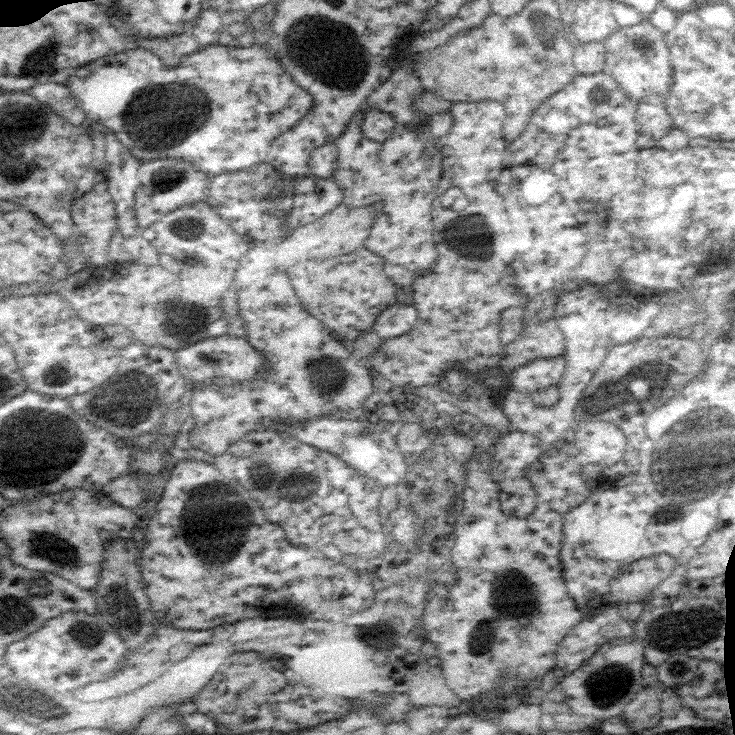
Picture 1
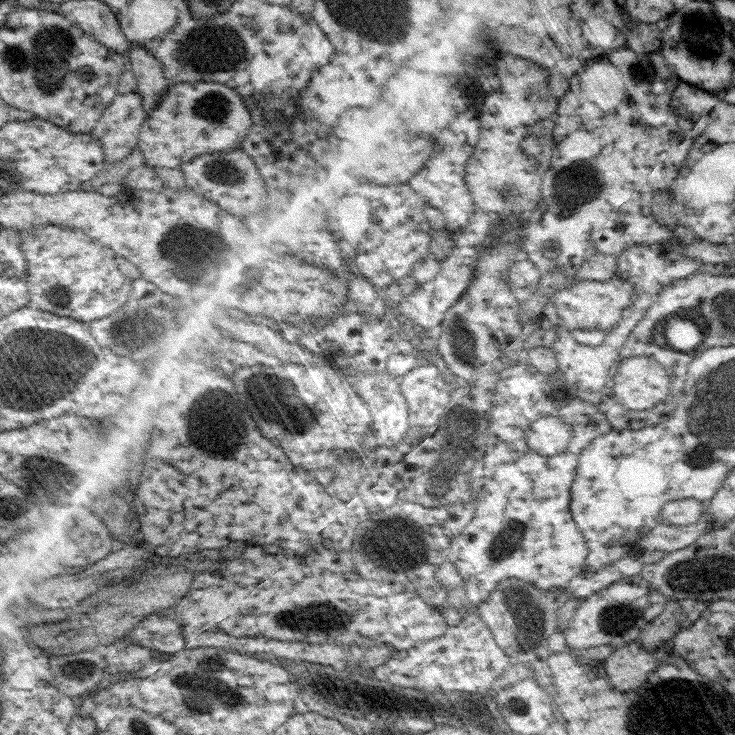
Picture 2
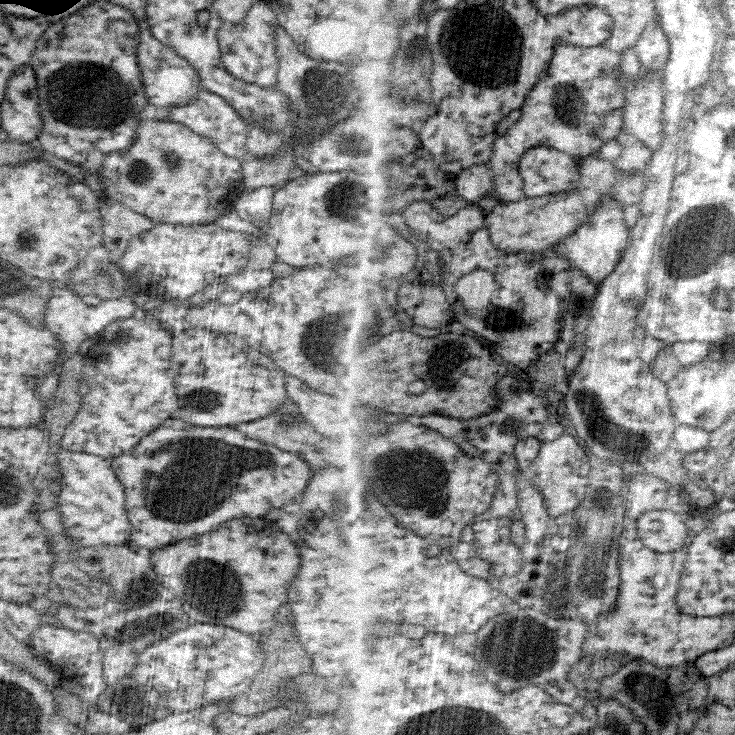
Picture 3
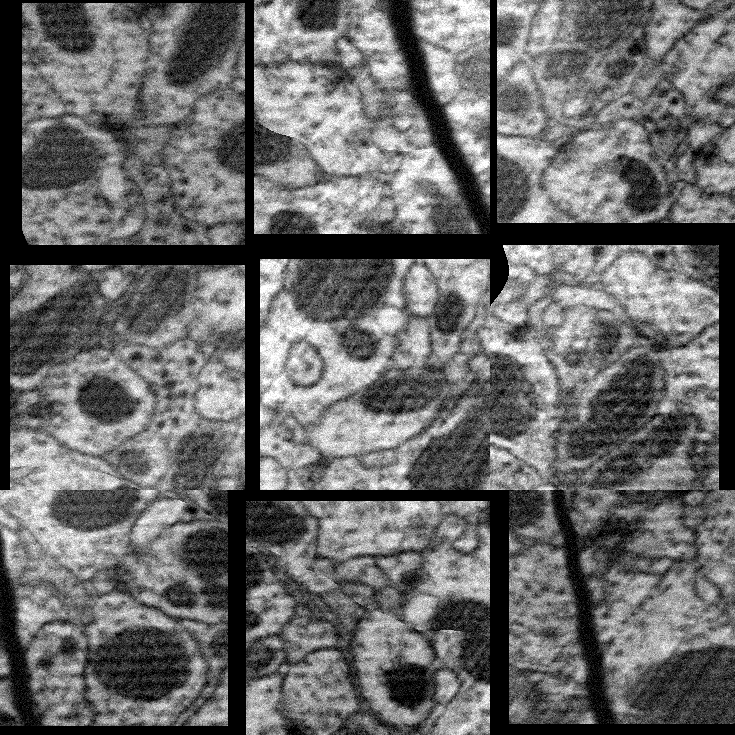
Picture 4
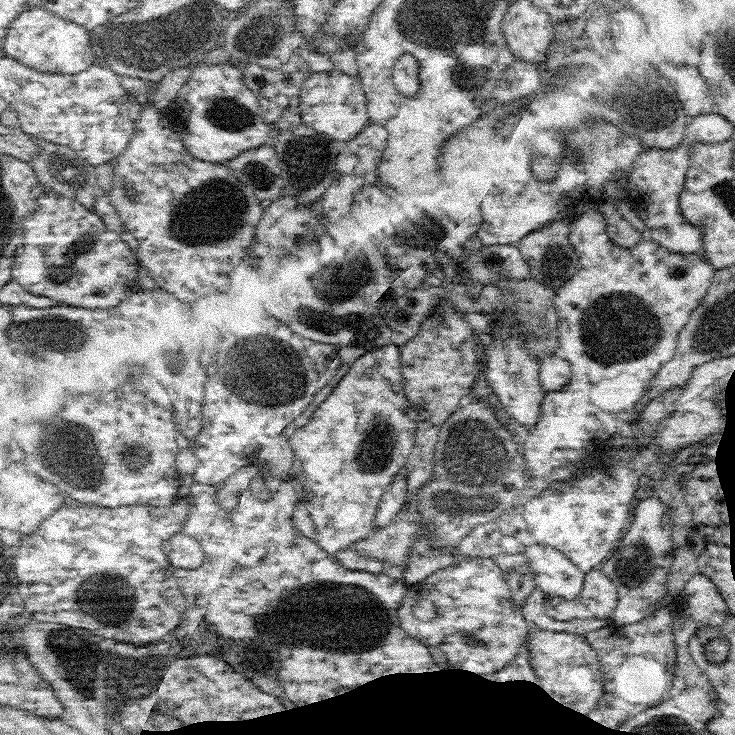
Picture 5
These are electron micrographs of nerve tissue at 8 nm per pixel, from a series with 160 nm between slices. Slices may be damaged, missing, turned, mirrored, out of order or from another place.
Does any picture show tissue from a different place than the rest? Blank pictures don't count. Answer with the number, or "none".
none

